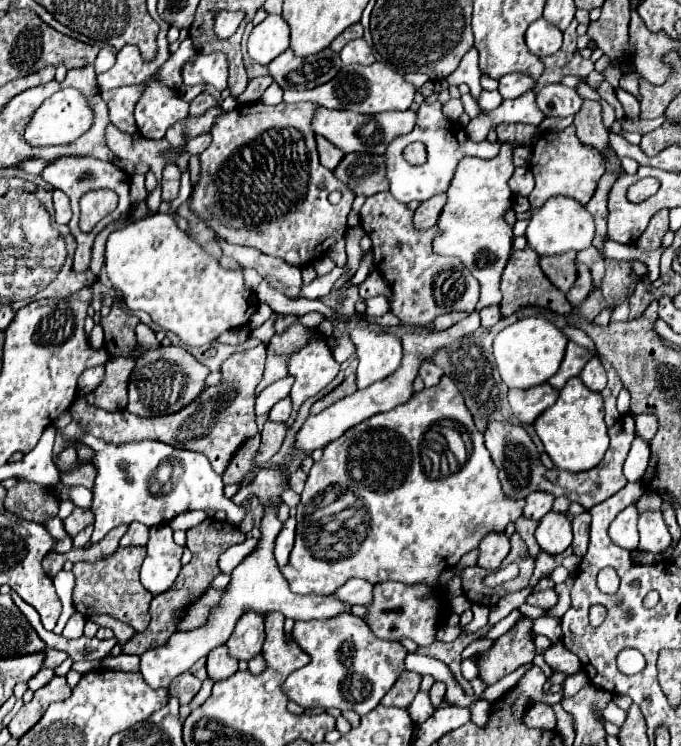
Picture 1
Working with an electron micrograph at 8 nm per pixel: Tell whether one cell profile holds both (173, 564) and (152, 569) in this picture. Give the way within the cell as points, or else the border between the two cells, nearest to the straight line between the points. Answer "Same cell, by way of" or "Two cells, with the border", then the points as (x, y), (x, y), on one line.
Same cell, by way of (163, 558)

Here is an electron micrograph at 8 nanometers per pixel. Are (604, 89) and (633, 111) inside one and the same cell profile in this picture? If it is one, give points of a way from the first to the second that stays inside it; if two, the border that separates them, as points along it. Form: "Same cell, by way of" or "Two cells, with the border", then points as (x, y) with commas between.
Two cells, with the border (615, 90), (616, 97), (618, 98), (618, 101), (620, 101), (620, 103), (622, 104), (625, 116)

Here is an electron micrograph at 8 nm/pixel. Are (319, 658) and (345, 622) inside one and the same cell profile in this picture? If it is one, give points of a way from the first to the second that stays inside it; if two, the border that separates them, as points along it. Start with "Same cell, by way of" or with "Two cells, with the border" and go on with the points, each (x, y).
Same cell, by way of (332, 641)

